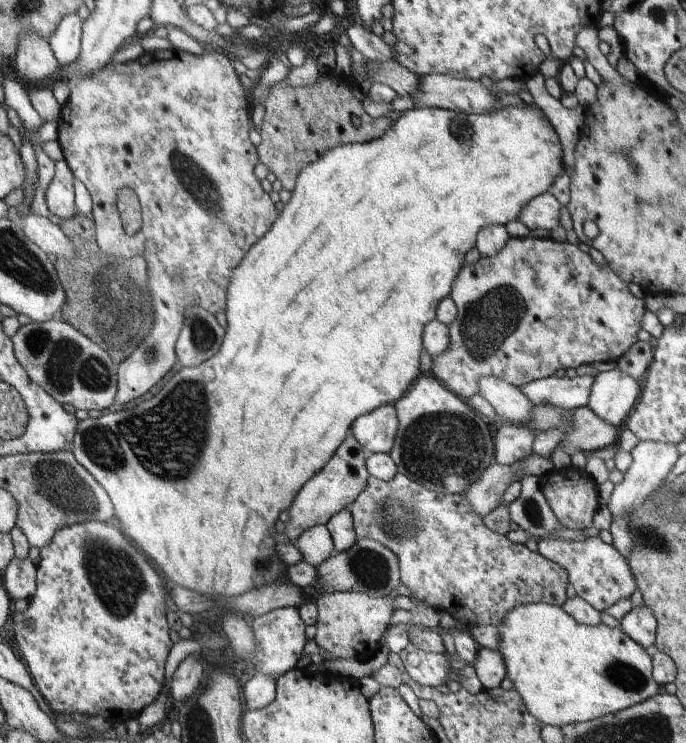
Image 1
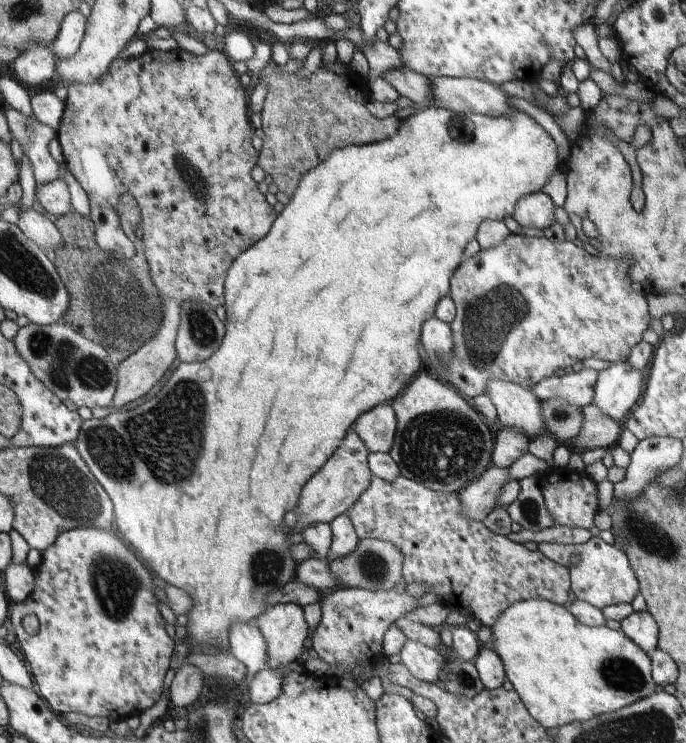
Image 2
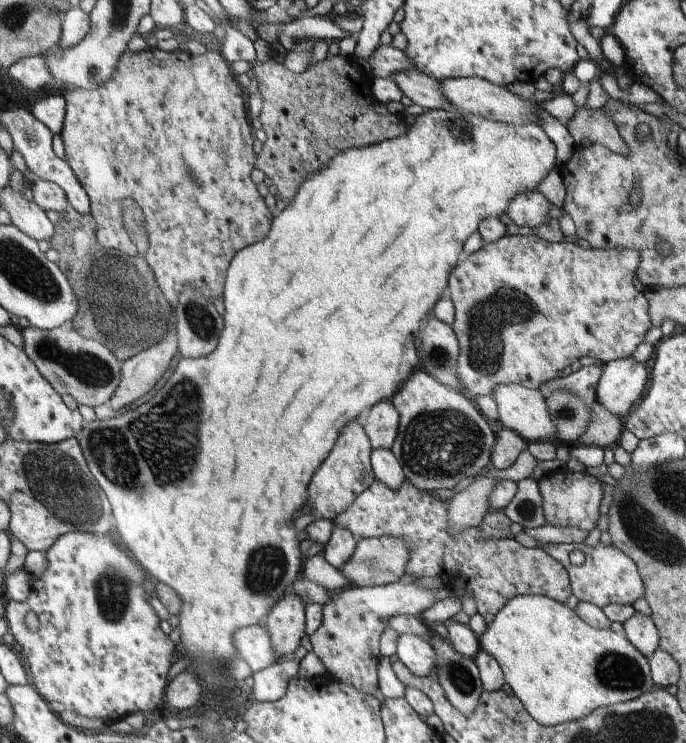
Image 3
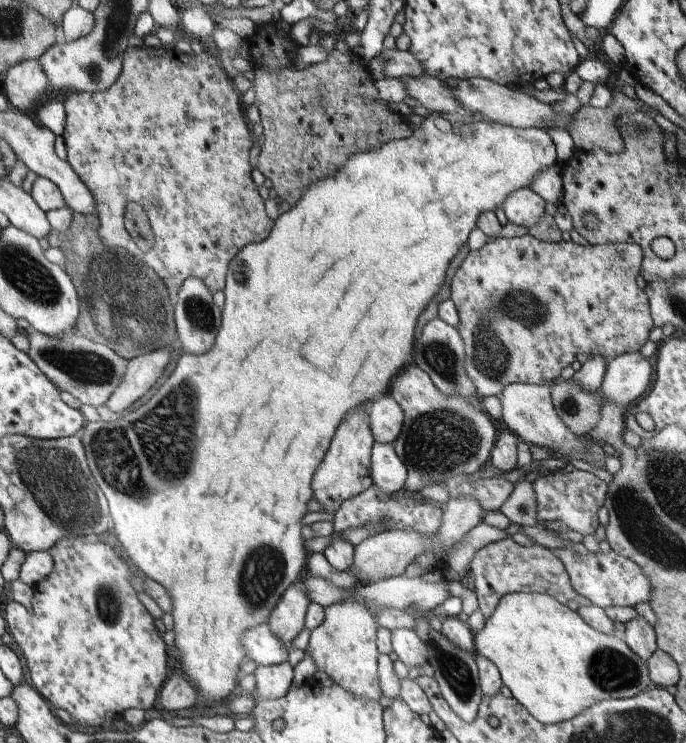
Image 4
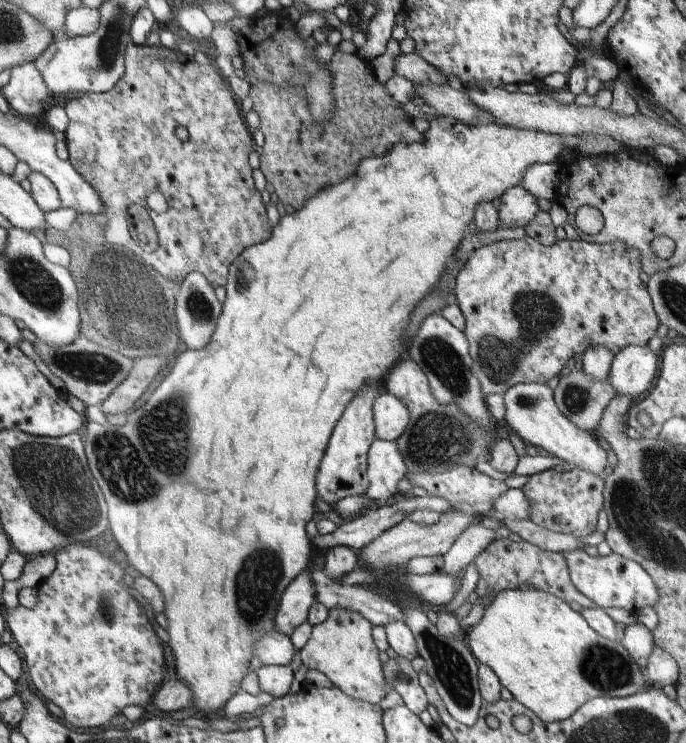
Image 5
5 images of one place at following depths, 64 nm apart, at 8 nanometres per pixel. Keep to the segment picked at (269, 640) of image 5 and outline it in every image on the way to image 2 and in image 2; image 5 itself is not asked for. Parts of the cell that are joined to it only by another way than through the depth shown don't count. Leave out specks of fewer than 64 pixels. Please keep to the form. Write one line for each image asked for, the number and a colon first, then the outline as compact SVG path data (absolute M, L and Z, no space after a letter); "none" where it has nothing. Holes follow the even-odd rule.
2: M235 624L231 626L229 654L235 656L245 668L247 676L255 676L259 670L269 668L267 662L267 644L263 634L253 624Z
3: M263 624L247 626L235 632L235 648L239 650L239 658L249 664L253 672L259 672L271 664L277 664L281 658L273 650L273 642Z
4: M267 624L247 630L247 634L243 634L243 648L247 650L247 660L251 660L257 668L285 664L289 656L285 642L281 642Z

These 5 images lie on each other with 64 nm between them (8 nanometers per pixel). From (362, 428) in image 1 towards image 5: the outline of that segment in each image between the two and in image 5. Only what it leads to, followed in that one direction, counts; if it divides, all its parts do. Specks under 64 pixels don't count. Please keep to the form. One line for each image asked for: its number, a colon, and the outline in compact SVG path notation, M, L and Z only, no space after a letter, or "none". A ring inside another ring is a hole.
2: M377 404L363 418L357 418L355 432L361 436L363 444L371 452L389 454L393 446L393 438L397 432L397 420L391 410L391 404Z
3: M381 400L371 406L363 426L373 450L391 450L399 434L399 412L391 400Z
4: M381 394L373 400L369 406L369 426L373 440L379 444L393 444L399 438L405 426L405 414L391 394Z
5: M381 390L373 404L373 422L375 440L395 442L409 426L409 410L399 398L389 394L387 390Z

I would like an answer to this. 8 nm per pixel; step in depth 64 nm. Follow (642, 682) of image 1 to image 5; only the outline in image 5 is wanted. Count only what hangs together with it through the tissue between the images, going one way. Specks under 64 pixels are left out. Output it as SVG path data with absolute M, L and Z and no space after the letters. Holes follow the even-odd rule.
M503 590L485 608L483 616L465 634L465 644L479 664L489 666L507 688L515 702L521 702L543 722L561 722L571 718L591 698L627 698L639 688L649 686L647 676L633 662L631 654L619 642L611 642L597 634L579 612L573 612L567 602L541 590Z

